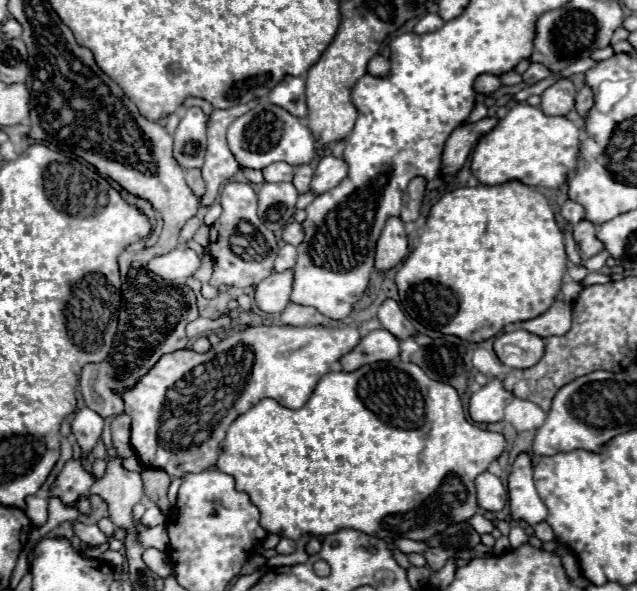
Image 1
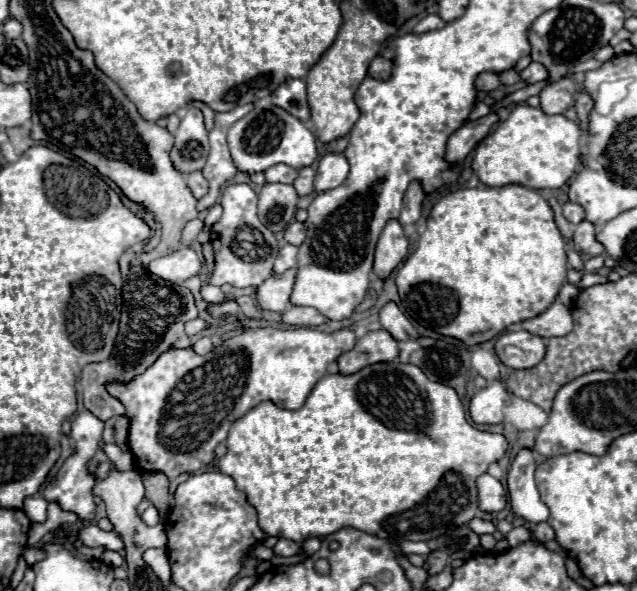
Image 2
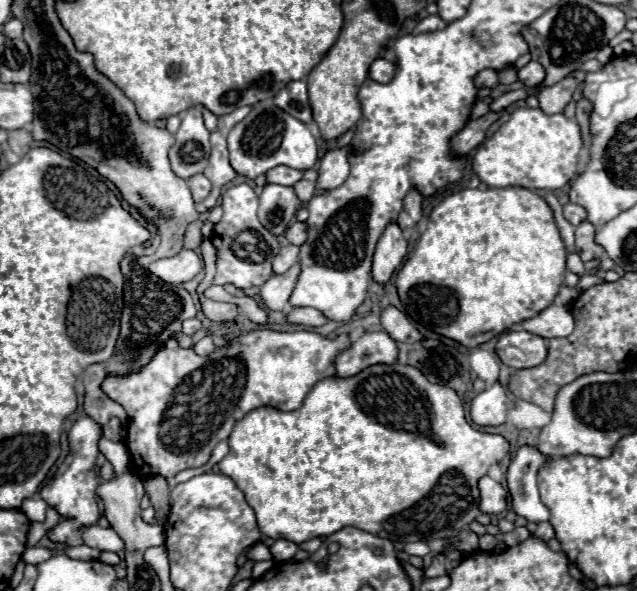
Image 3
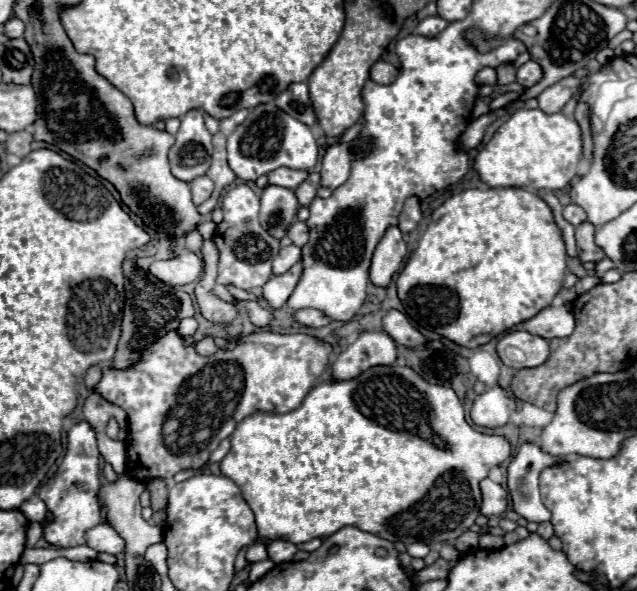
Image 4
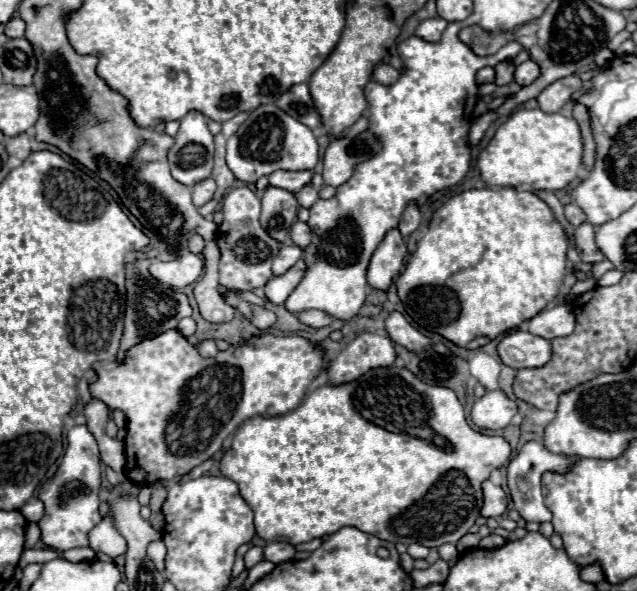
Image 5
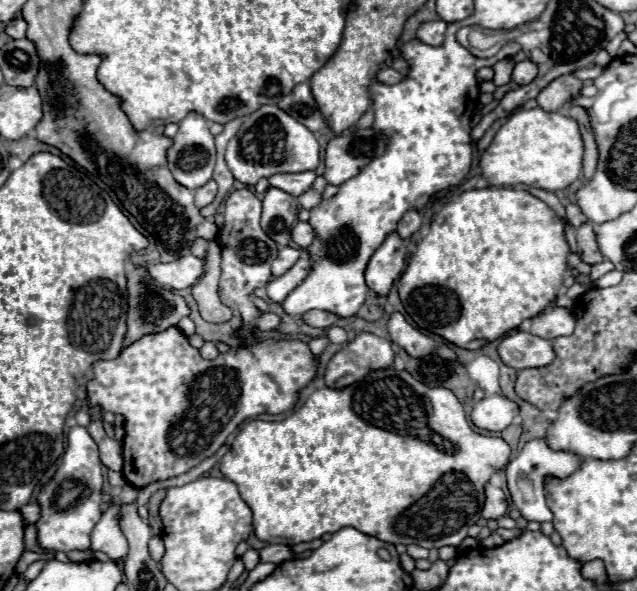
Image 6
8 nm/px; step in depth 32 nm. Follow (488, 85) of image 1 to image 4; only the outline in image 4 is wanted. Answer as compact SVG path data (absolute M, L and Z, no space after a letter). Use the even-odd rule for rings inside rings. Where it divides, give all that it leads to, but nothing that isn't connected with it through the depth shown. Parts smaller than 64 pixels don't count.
M482 68L476 74L476 84L478 86L482 86L482 84L496 84L496 70L494 68Z

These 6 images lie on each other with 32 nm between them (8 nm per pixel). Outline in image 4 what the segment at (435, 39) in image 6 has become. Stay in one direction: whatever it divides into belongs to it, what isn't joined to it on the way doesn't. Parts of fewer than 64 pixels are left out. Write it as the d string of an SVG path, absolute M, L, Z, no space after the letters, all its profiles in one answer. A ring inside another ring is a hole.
M430 16L430 18L424 18L424 20L416 26L414 34L426 36L426 38L436 38L446 26L448 26L448 22L446 22L444 18L440 18L440 16Z

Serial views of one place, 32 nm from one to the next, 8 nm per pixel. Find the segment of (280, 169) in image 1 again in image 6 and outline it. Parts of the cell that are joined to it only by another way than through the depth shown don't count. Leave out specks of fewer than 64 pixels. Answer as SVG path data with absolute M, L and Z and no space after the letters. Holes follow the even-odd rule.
M300 172L300 174L284 174L284 176L272 176L270 178L270 186L280 188L288 194L292 194L294 198L298 198L300 194L304 194L306 190L312 188L314 180L316 180L316 172Z

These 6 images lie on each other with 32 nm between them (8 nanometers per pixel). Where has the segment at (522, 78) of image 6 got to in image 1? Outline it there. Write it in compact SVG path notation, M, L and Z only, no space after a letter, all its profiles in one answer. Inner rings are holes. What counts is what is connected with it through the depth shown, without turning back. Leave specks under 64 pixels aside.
M530 64L528 70L522 74L526 84L534 84L538 80L544 80L546 76L550 76L550 70L546 66L542 66L542 64Z

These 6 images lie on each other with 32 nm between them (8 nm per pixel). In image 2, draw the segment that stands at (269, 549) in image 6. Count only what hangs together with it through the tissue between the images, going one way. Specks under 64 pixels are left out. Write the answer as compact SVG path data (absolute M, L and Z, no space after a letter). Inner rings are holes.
M280 538L278 542L276 542L276 546L272 548L274 550L274 554L276 556L294 556L294 554L298 554L298 544L296 542L292 542L292 540L286 540L286 538Z

